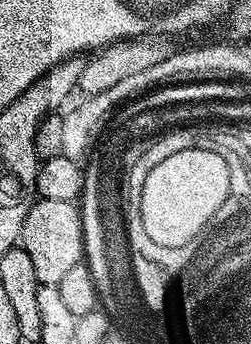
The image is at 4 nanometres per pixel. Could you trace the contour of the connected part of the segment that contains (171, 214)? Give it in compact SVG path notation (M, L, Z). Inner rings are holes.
M212 147L182 150L164 159L148 174L142 192L143 227L152 241L164 246L183 246L196 240L209 219L225 208L225 199L231 196L230 186L227 162Z

